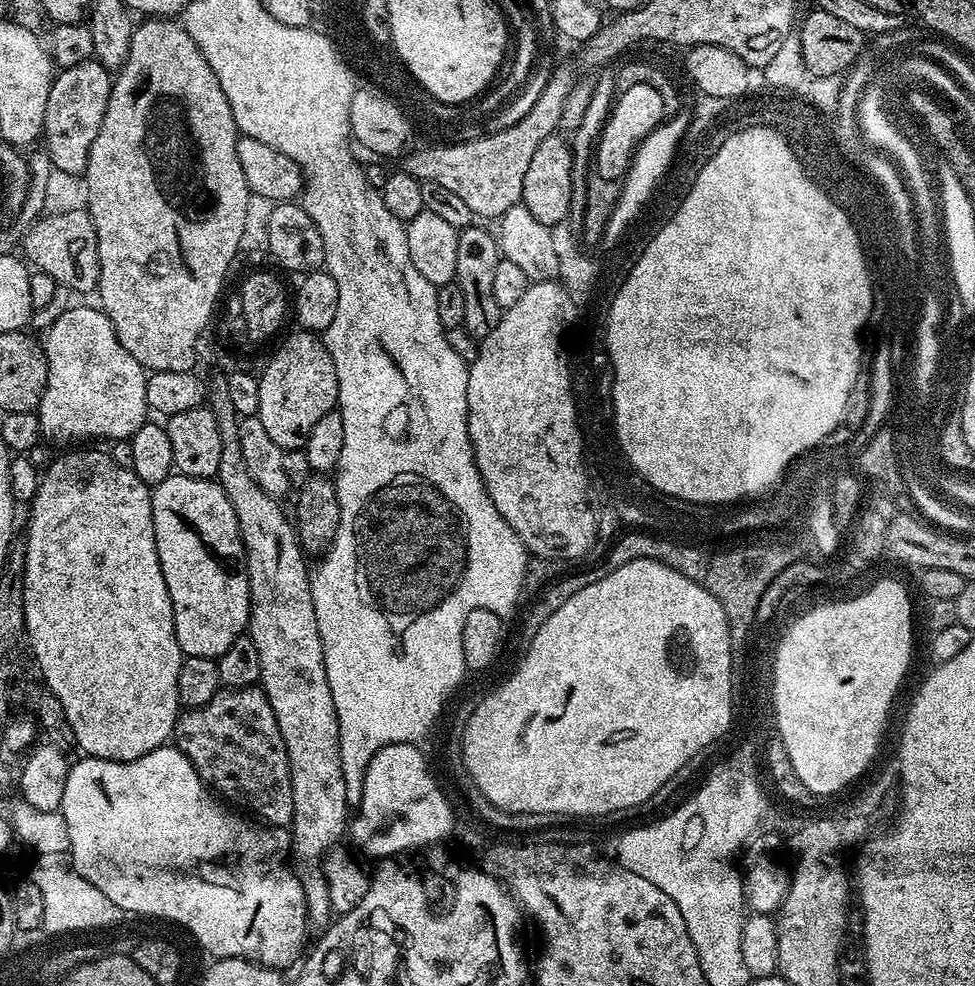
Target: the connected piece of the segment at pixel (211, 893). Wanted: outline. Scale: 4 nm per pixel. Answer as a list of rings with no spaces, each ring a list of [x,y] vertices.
[[[175,746],[155,748],[137,760],[98,760],[95,758],[80,758],[68,770],[66,778],[66,794],[62,811],[66,818],[66,826],[70,830],[70,863],[78,875],[86,878],[114,906],[118,906],[121,913],[137,912],[140,916],[157,916],[160,920],[173,920],[184,928],[192,931],[192,936],[208,952],[213,952],[216,958],[231,958],[234,960],[253,960],[255,964],[265,964],[267,968],[284,970],[287,964],[301,959],[305,951],[304,939],[308,936],[310,921],[306,898],[302,894],[300,879],[295,871],[288,869],[287,856],[290,856],[290,832],[288,828],[275,826],[261,826],[235,811],[227,812],[225,805],[210,791],[209,785],[196,773],[194,766],[182,755]]]

